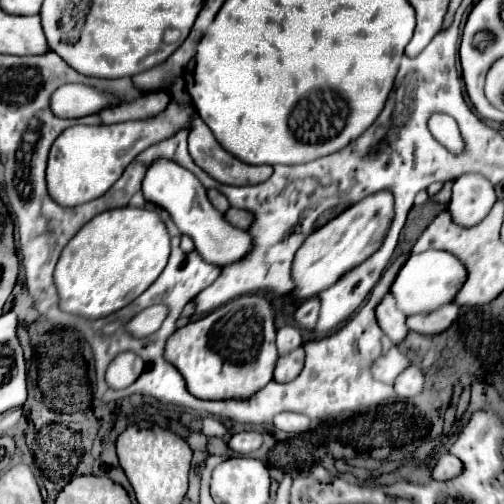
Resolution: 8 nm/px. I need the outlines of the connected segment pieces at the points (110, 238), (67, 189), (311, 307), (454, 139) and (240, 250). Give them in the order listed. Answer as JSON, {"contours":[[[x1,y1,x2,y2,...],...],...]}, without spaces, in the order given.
{"contours":[[[134,207,104,211,68,241,58,259,54,283,60,309,84,319,106,317,140,297,164,271,168,257,170,235,154,211]],[[172,99,168,107,156,117,126,121,116,125,74,125,68,127,52,145,46,169,46,183,50,197,62,207,78,207,88,203,100,195,104,195,124,173,126,165,134,161,134,157,148,149,154,143,160,143,180,129,190,129,196,109,190,103,182,103]],[[307,299,297,308,294,323,304,331,314,331,316,321,318,321,318,313,320,313,320,301]],[[436,113,434,117,430,117,428,127,434,135,434,139,446,147,451,153,460,155,464,151,464,141,462,135,458,131,456,121,450,115,444,113]],[[168,159,154,161,148,167,146,177,142,181,142,193,144,193,146,201,150,201,170,213,176,227,184,235,192,237,192,241,196,243,196,249,208,263,224,267,226,263,234,263,234,261,242,259,242,255,246,255,250,251,250,247,252,247,250,235,246,231,236,229,230,223,226,223,222,213,212,207,208,197,204,197,206,189,202,187,202,183,188,169,180,167,178,163,168,161]]]}

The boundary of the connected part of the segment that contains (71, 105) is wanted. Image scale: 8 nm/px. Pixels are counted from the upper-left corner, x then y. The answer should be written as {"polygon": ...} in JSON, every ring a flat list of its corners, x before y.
{"polygon":[[62,85,50,97,50,109,62,119,86,117,116,103,118,99,86,85]]}

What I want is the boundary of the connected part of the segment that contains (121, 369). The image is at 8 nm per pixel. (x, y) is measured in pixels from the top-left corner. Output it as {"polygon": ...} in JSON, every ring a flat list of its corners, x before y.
{"polygon":[[120,353,106,371,106,383,110,389,126,389,142,373,144,363,134,353]]}

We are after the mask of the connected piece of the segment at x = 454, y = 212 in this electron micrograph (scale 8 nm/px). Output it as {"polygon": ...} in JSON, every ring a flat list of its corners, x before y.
{"polygon":[[462,175,454,181,448,211,452,221,462,227,474,227,494,207,496,193,492,183,482,175]]}

